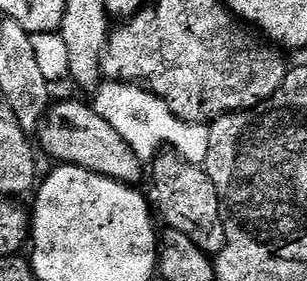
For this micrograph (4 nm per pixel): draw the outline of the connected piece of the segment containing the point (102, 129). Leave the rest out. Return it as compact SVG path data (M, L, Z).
M61 101L52 106L41 122L39 138L41 137L41 149L49 157L54 157L54 162L63 165L77 165L92 173L98 173L104 177L110 177L124 185L136 186L141 177L143 163L131 147L103 119L93 110L92 104L81 101Z

